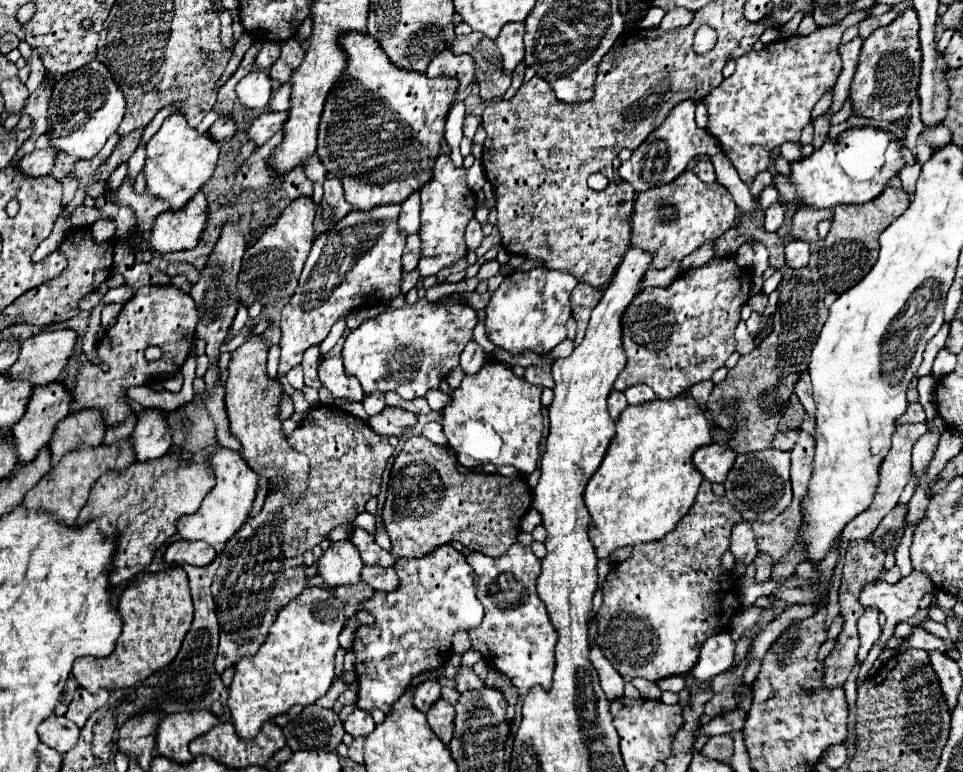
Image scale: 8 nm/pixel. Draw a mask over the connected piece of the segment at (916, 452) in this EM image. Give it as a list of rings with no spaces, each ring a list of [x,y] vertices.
[[[936,416],[934,422],[932,422],[932,432],[926,432],[926,434],[914,444],[914,448],[912,448],[912,468],[914,468],[914,472],[916,472],[918,478],[922,476],[926,464],[930,462],[930,458],[934,456],[938,438],[940,438],[940,434],[942,434],[944,430],[946,430],[944,420],[942,420],[940,416]]]

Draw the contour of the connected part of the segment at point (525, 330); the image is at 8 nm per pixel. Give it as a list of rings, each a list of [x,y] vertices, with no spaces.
[[[532,268],[528,272],[512,272],[504,278],[498,290],[488,302],[486,314],[486,334],[488,338],[506,352],[518,356],[526,350],[532,352],[550,352],[566,338],[566,320],[570,316],[570,294],[578,280],[568,272]]]

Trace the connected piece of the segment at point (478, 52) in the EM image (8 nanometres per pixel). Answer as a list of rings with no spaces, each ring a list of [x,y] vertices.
[[[472,32],[470,36],[458,36],[452,46],[454,52],[468,52],[474,58],[482,100],[500,98],[508,90],[510,76],[502,72],[502,58],[492,40],[480,36],[480,32]]]

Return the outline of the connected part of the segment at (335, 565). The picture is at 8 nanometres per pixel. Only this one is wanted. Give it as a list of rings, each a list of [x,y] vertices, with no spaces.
[[[350,540],[332,542],[318,558],[318,576],[330,586],[360,582],[360,568],[362,560]]]

